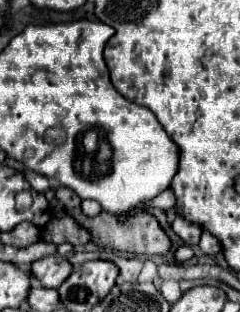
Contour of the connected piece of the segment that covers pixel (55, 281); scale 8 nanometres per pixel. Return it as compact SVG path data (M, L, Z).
M61 255L43 257L31 265L31 273L35 273L35 279L39 279L43 287L53 287L53 289L57 289L71 275L71 271L73 265L67 261L67 257Z

